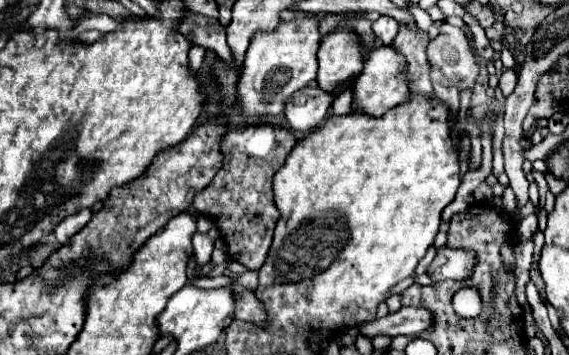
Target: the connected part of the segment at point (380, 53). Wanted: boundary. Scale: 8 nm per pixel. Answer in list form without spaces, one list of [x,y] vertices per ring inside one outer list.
[[[388,45],[372,49],[368,55],[364,69],[354,81],[354,101],[352,113],[364,113],[370,117],[382,117],[392,107],[410,99],[410,91],[406,87],[406,73],[402,73],[402,57]]]

